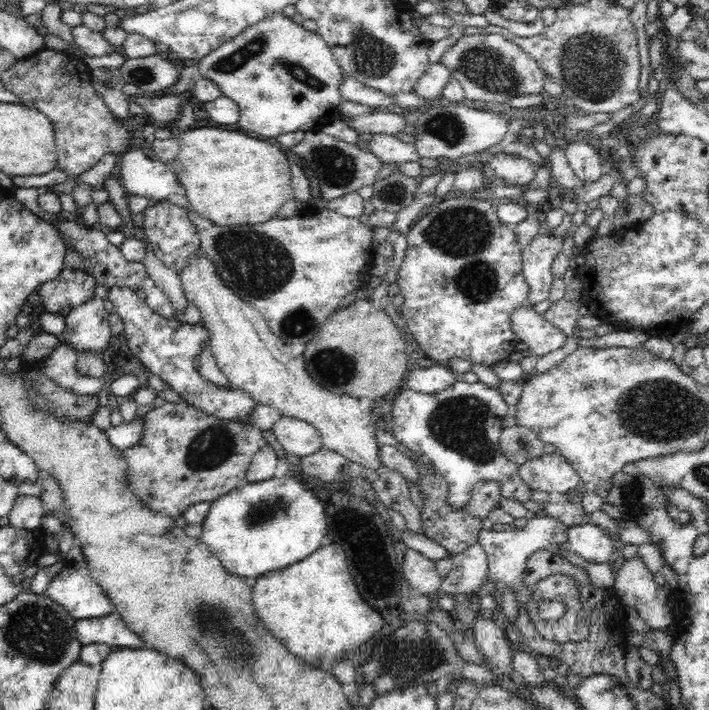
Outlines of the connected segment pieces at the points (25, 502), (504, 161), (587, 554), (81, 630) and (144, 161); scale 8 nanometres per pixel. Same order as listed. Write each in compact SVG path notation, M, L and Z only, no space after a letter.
M20 495L7 516L12 527L32 530L40 527L45 510L40 497Z
M498 153L490 160L490 166L501 179L502 185L520 186L530 185L535 179L538 165L518 155Z
M590 523L568 527L567 544L569 550L584 560L598 564L611 562L616 556L610 535L602 527Z
M116 611L104 618L77 620L74 629L76 629L77 638L83 645L104 643L110 648L133 649L141 649L145 646L142 638L130 630Z
M131 148L118 161L118 176L127 195L142 196L148 200L165 201L169 196L183 193L179 177L170 166L150 160L143 150Z

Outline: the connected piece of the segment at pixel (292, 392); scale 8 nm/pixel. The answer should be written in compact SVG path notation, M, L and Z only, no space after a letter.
M202 250L191 255L189 264L180 270L179 275L180 284L184 289L184 297L200 311L201 318L203 318L202 324L210 333L211 352L216 359L217 366L224 373L232 388L242 389L250 394L256 405L272 406L280 410L282 416L297 418L315 426L320 432L323 448L337 452L348 460L370 468L370 470L380 472L384 469L382 461L380 461L380 443L378 443L374 432L371 409L362 411L360 399L347 394L336 394L317 383L307 373L303 355L294 354L292 346L286 344L269 329L268 323L258 310L249 302L244 302L220 280L218 273L214 270L214 263L206 257Z

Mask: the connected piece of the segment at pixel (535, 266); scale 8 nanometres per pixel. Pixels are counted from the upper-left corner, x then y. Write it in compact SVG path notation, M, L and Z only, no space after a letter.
M538 233L530 244L523 248L522 273L526 277L526 283L530 285L527 306L533 307L548 299L554 280L551 267L556 256L563 252L562 241L562 237L548 237Z

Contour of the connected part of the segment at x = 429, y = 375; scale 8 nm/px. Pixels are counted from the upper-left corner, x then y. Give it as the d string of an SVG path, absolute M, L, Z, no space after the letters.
M433 363L428 368L418 368L406 376L404 386L420 393L432 394L453 385L459 379L458 373L447 364Z

